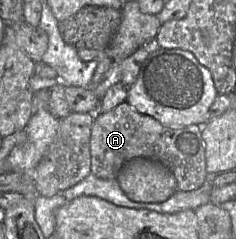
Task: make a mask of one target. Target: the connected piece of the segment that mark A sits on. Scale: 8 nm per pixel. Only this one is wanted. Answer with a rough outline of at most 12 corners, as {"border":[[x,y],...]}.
{"border":[[127,102],[96,112],[90,174],[116,179],[136,157],[177,191],[207,177],[201,126],[171,129]]}

